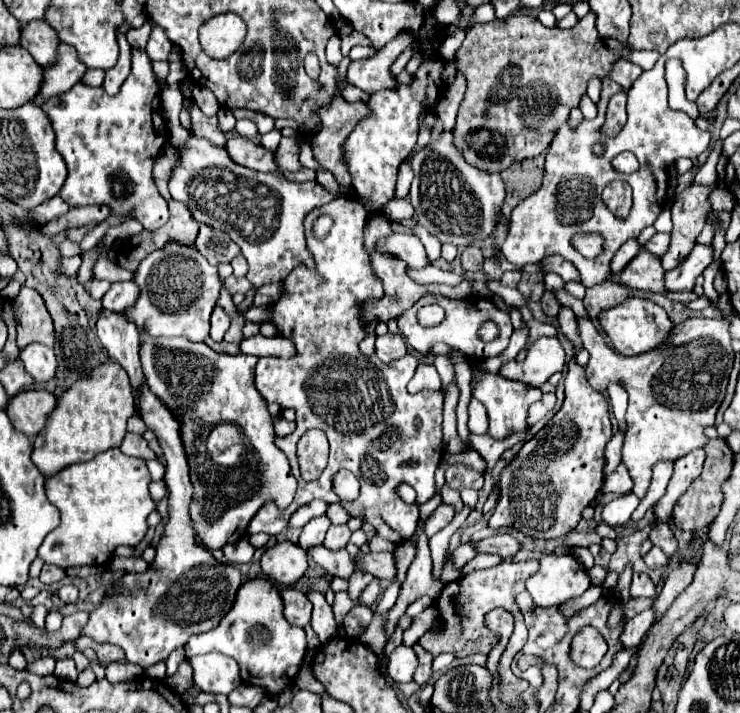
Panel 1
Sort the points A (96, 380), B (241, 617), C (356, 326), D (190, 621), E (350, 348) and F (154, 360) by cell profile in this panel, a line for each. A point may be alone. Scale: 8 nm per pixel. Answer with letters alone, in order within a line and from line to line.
A
B
C E
D
F

